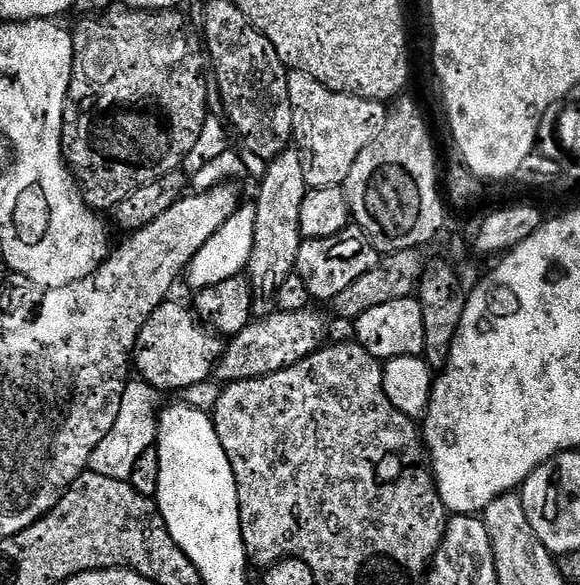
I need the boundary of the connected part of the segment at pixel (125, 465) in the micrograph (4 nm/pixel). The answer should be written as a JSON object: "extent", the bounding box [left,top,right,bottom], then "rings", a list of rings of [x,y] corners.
{"extent":[89,378,162,481],"rings":[[[139,378],[128,381],[125,392],[122,394],[117,422],[110,430],[107,440],[102,441],[94,450],[93,456],[90,457],[89,468],[92,473],[123,481],[130,479],[132,470],[137,467],[140,456],[145,450],[154,447],[158,439],[158,410],[162,402],[157,390],[154,385]]]}

